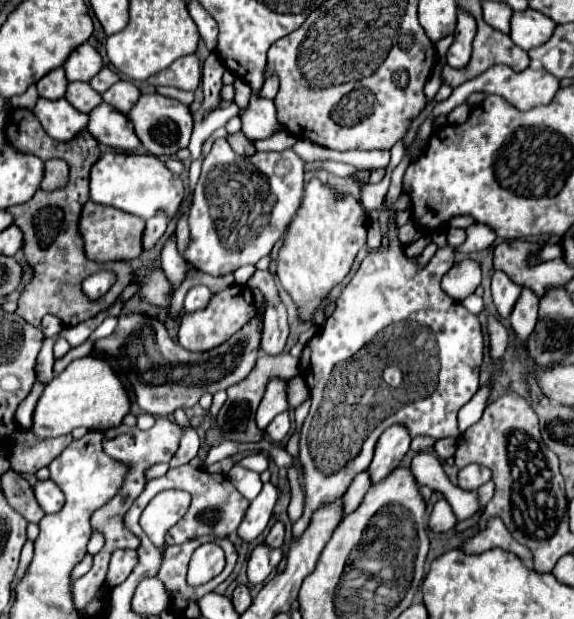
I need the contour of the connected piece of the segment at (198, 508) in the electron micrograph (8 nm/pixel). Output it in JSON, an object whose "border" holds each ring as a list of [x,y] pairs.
{"border":[[[181,465],[177,469],[169,469],[163,477],[157,477],[153,481],[149,481],[143,489],[143,493],[133,501],[133,505],[129,507],[129,511],[123,517],[125,527],[129,527],[131,533],[135,533],[139,537],[139,513],[147,507],[147,503],[161,491],[171,489],[171,487],[179,487],[183,491],[187,491],[191,495],[191,507],[187,511],[187,515],[183,515],[179,519],[179,523],[175,527],[171,527],[171,531],[167,531],[167,543],[169,545],[179,545],[185,541],[191,541],[195,537],[203,537],[203,535],[217,535],[217,537],[227,537],[231,531],[237,531],[249,501],[231,485],[231,481],[225,475],[211,475],[205,469],[195,469],[191,465]]]}

